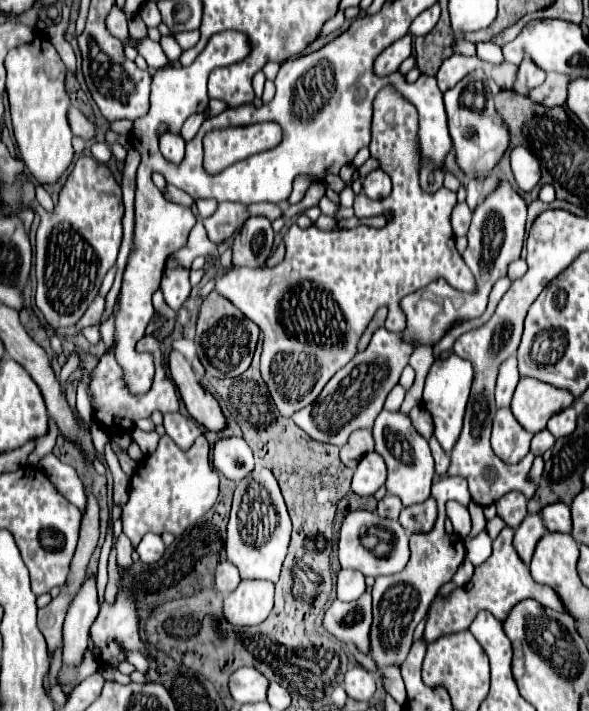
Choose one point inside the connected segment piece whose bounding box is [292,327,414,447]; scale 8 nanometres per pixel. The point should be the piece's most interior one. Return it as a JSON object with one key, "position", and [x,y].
{"position":[354,396]}

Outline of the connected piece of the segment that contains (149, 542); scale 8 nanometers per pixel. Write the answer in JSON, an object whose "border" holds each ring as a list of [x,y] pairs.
{"border":[[[148,533],[144,535],[144,539],[136,545],[136,553],[140,555],[140,561],[144,563],[156,563],[156,559],[160,559],[160,555],[164,553],[164,543],[160,539],[160,535],[154,535],[154,533]]]}

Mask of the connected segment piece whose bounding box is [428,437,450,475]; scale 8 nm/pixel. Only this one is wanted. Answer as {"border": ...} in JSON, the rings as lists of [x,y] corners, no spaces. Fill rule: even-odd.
{"border":[[[430,437],[428,443],[430,443],[430,451],[432,451],[432,455],[434,455],[434,461],[436,461],[436,473],[442,475],[442,473],[448,469],[448,461],[450,461],[450,457],[442,451],[440,443],[438,443],[434,437]]]}

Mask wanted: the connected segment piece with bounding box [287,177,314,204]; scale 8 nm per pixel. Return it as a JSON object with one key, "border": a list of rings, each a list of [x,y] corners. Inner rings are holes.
{"border":[[[298,177],[298,179],[293,182],[292,195],[288,197],[287,202],[289,204],[297,204],[298,201],[304,197],[306,189],[308,189],[312,183],[314,183],[314,181],[312,181],[312,179],[308,179],[308,177]]]}

